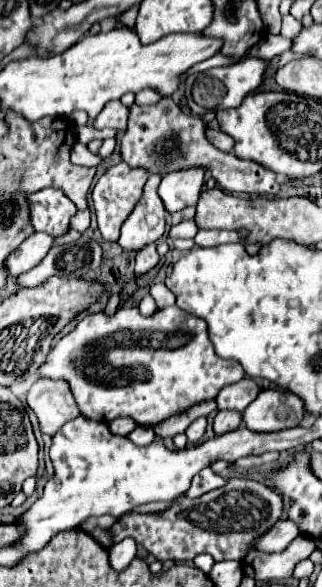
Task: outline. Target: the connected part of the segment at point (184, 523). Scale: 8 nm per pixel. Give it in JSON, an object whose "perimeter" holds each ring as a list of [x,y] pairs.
{"perimeter":[[[229,477],[219,489],[213,489],[201,497],[187,497],[185,493],[173,499],[171,507],[159,513],[141,513],[121,517],[109,531],[113,543],[133,537],[137,545],[143,545],[155,559],[163,561],[193,561],[199,553],[213,555],[215,561],[243,559],[249,543],[265,533],[269,525],[279,521],[283,511],[283,499],[263,483]]]}

